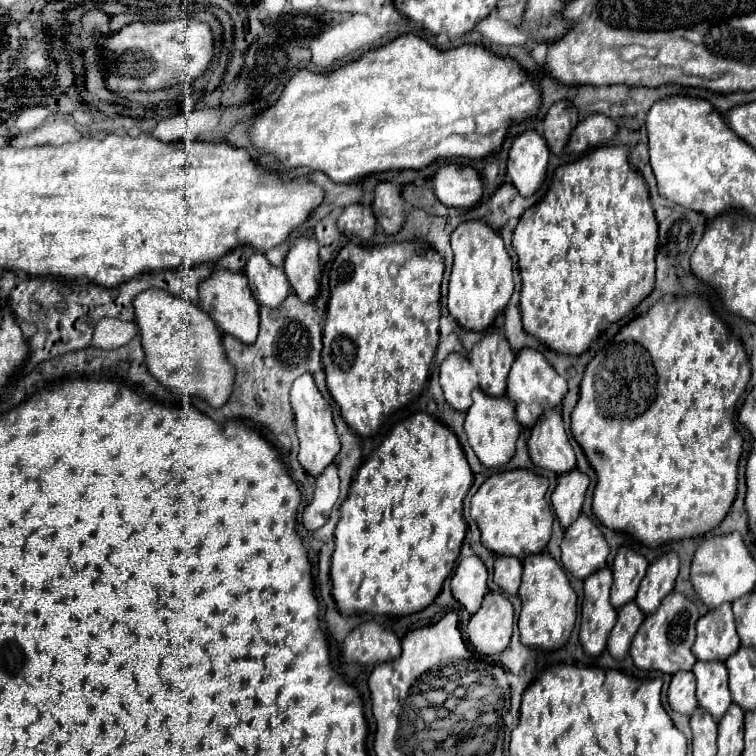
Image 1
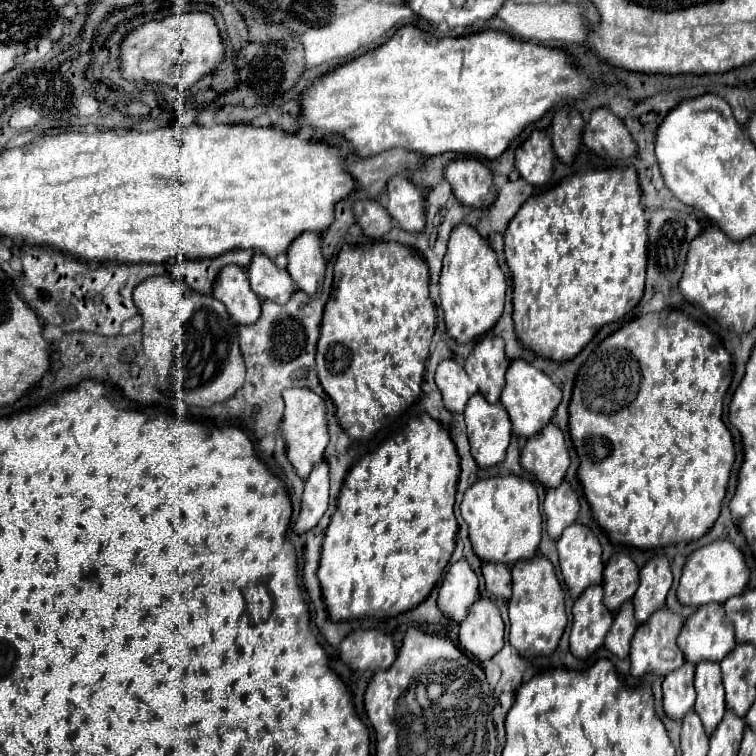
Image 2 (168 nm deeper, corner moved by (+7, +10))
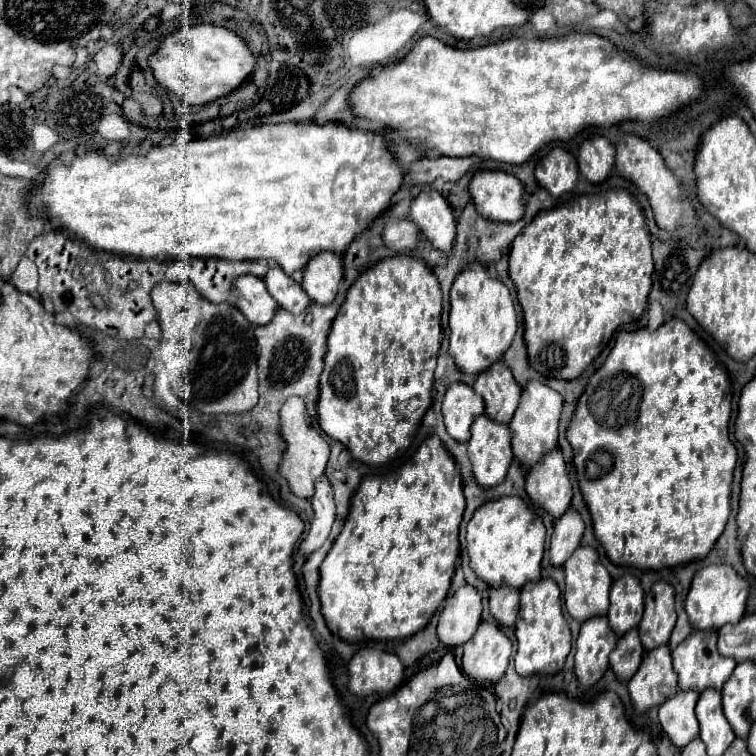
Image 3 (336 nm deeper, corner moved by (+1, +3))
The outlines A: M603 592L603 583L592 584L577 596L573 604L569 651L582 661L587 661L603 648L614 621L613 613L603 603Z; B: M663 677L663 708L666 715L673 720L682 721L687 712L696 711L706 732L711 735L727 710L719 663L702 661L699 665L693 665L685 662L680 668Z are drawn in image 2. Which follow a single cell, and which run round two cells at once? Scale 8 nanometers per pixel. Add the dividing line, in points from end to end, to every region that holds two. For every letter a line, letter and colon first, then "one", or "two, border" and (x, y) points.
A: one
B: two, border (695, 665), (692, 684), (696, 695), (692, 707), (693, 710)

